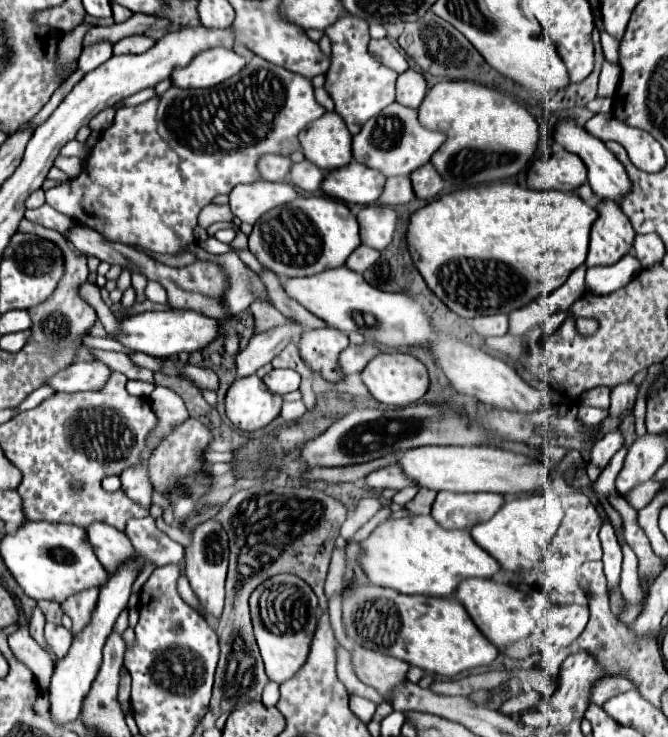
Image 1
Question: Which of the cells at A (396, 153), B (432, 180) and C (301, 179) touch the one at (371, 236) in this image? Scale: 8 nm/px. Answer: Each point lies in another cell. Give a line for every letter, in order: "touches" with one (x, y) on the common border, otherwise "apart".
A: apart
B: apart
C: apart

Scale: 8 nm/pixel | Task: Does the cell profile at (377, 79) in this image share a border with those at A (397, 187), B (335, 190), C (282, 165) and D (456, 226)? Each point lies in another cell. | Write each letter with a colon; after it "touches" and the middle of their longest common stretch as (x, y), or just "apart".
A: apart
B: apart
C: apart
D: apart

